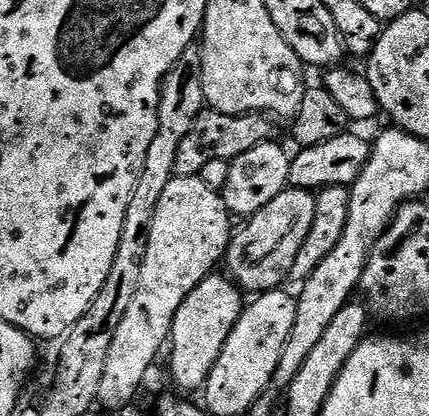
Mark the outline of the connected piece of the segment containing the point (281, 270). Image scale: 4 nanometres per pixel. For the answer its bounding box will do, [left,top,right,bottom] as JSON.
[224,186,318,293]

